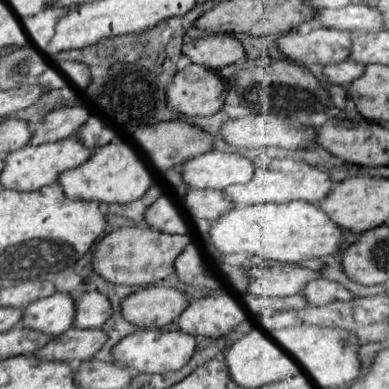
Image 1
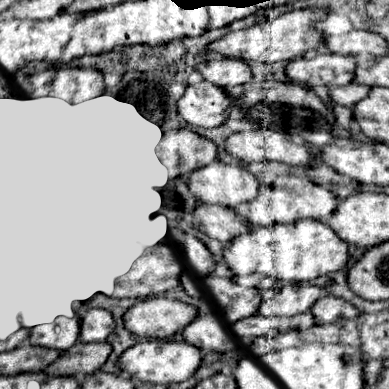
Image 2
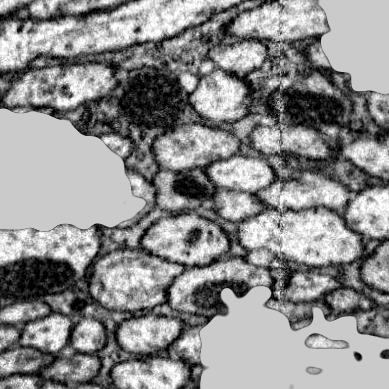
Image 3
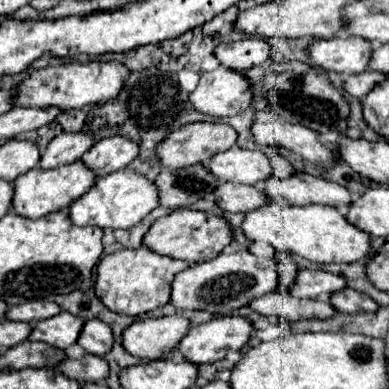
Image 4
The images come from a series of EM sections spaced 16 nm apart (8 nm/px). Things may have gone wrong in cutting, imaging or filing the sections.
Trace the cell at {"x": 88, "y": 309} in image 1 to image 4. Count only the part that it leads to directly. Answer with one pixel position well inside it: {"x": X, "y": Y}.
{"x": 97, "y": 337}

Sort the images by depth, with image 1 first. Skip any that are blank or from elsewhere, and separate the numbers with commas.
1, 2, 3, 4

